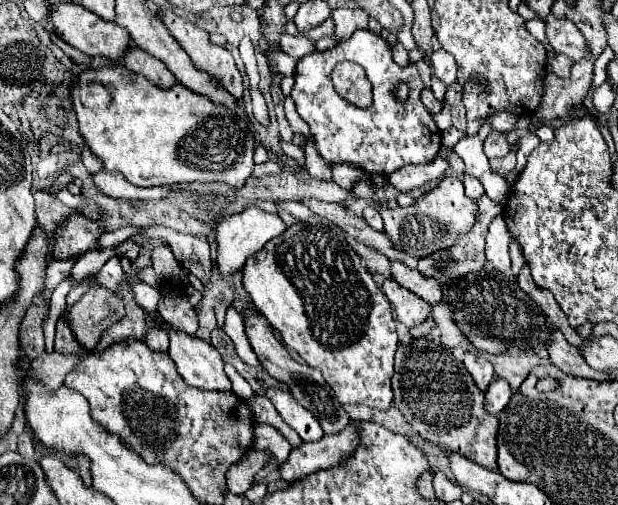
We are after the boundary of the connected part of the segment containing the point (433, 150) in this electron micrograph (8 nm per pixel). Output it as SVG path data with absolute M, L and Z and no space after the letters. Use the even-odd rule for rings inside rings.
M359 29L345 43L337 43L331 51L311 53L297 63L295 69L295 87L291 97L297 105L297 113L311 127L311 137L315 147L325 163L351 163L369 173L391 175L409 163L427 163L433 161L441 149L441 133L419 99L423 81L415 63L399 67L393 61L391 47L381 35L375 35L369 29ZM341 61L359 63L367 79L373 85L373 105L361 109L349 101L343 101L333 89L331 71ZM397 83L407 83L411 93L407 103L397 103L393 97L393 87Z

